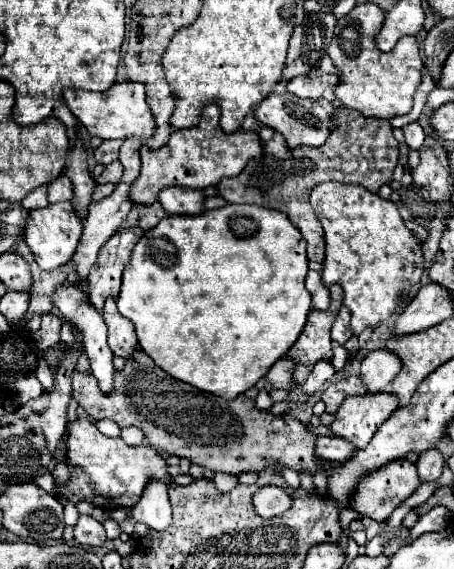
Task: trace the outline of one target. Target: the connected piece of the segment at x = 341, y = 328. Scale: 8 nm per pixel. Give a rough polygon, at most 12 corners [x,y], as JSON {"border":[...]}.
{"border":[[342,306],[332,326],[332,340],[344,346],[350,336],[350,312]]}

